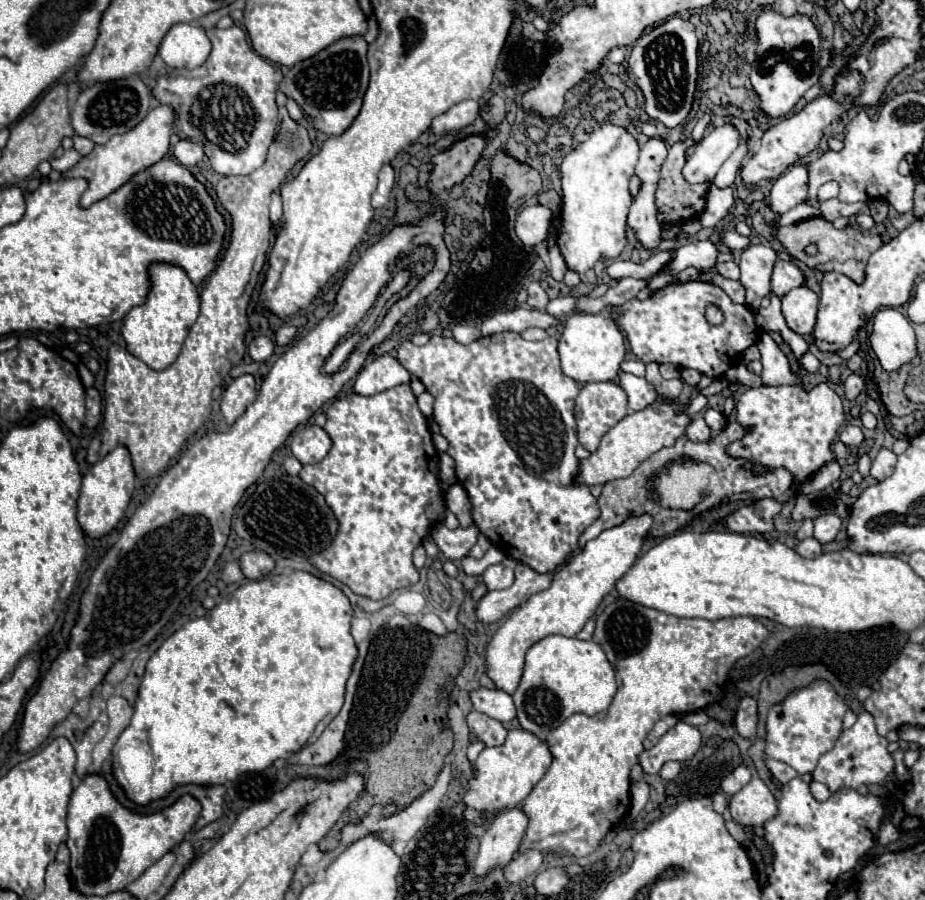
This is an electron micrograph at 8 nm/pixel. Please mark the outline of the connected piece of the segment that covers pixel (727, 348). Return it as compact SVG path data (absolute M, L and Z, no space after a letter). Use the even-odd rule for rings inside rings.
M675 281L663 289L651 293L645 301L631 299L621 307L613 307L613 319L627 335L631 351L643 361L671 363L681 369L695 369L705 377L721 379L729 367L735 367L743 359L743 351L757 343L759 329L755 315L745 305L731 303L729 295L709 281ZM709 305L723 311L723 323L711 325L705 319Z

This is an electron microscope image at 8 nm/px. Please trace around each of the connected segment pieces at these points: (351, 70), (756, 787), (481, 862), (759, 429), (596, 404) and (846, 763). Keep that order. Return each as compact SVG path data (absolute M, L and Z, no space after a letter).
M353 35L331 43L315 57L291 67L287 77L283 77L281 91L299 103L299 107L313 119L313 125L319 131L327 135L343 135L361 111L367 83L367 41L363 35Z
M753 775L751 783L747 783L741 791L731 795L729 799L731 817L741 825L763 825L777 811L777 801L767 789L767 785Z
M519 807L495 815L481 837L479 855L473 863L473 873L477 877L475 881L483 881L489 873L505 867L515 857L525 829L527 817Z
M825 383L811 391L789 385L761 385L757 389L747 389L741 393L735 409L737 421L747 433L743 439L727 447L731 457L747 457L755 461L757 467L785 467L795 475L797 483L807 481L821 465L833 459L831 443L843 423L843 403L841 397Z
M613 381L585 383L575 401L579 443L593 453L601 437L629 413L623 387Z
M861 711L857 717L857 723L851 729L845 729L841 733L841 737L837 739L835 747L819 759L819 763L813 771L813 781L825 783L829 787L829 791L835 793L841 787L857 789L859 785L885 783L885 779L891 771L893 771L893 757L887 753L887 739L877 735L873 717L867 711Z

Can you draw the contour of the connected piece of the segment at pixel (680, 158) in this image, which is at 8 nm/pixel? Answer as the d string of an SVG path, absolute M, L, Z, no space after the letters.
M693 137L683 139L679 143L673 143L669 147L669 155L661 165L661 175L659 175L659 183L657 183L657 193L655 193L655 207L657 207L657 221L661 225L683 225L687 221L695 221L701 217L703 209L705 209L705 201L707 201L707 191L711 187L711 181L705 181L701 185L689 185L683 177L681 177L681 167L685 165L685 155L689 147L695 147L697 141Z

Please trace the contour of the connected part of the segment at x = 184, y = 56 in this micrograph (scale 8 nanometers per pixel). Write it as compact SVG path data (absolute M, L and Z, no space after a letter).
M189 23L173 25L159 45L159 57L173 69L193 69L205 63L211 41L205 29Z

